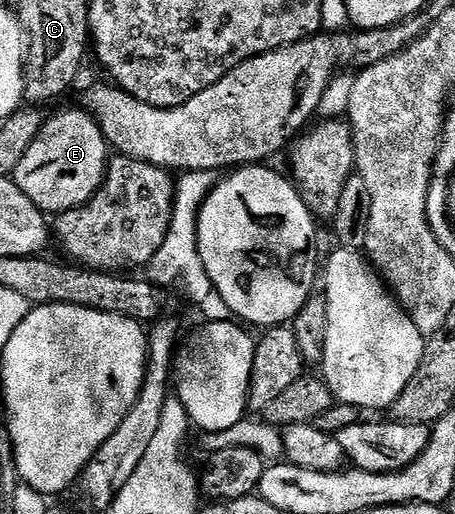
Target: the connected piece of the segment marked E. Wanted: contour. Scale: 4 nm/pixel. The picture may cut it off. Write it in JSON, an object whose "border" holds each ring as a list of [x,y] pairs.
{"border":[[[79,110],[64,111],[53,119],[51,116],[16,167],[16,184],[45,213],[69,211],[88,203],[106,178],[110,162],[108,140],[87,110]]]}

